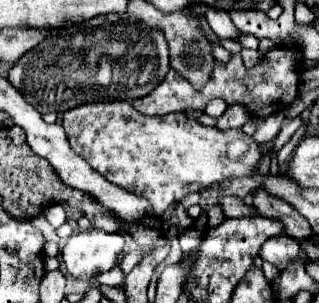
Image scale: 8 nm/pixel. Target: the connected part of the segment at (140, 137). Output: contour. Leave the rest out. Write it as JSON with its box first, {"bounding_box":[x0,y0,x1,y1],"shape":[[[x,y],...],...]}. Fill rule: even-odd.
{"bounding_box":[63,102,263,216],"shape":[[[95,102],[77,106],[63,114],[63,128],[75,154],[87,160],[87,164],[95,172],[103,174],[103,178],[137,196],[145,196],[145,190],[149,190],[149,216],[163,216],[169,206],[177,204],[189,192],[201,192],[211,184],[251,174],[263,152],[263,148],[257,146],[255,140],[243,130],[219,130],[215,126],[203,126],[197,120],[187,118],[187,114],[167,114],[159,118],[141,116],[129,102]]]}

